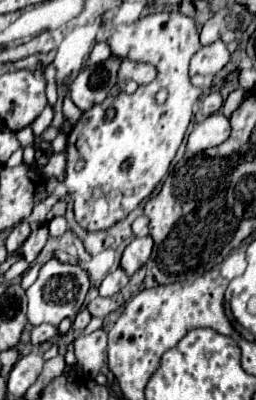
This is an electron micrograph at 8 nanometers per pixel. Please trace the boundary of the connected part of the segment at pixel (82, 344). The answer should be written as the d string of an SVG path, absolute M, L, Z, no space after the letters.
M98 329L90 335L78 335L74 339L74 353L78 365L82 365L84 373L92 379L100 373L100 367L104 365L106 345L108 345L108 335L104 329Z

